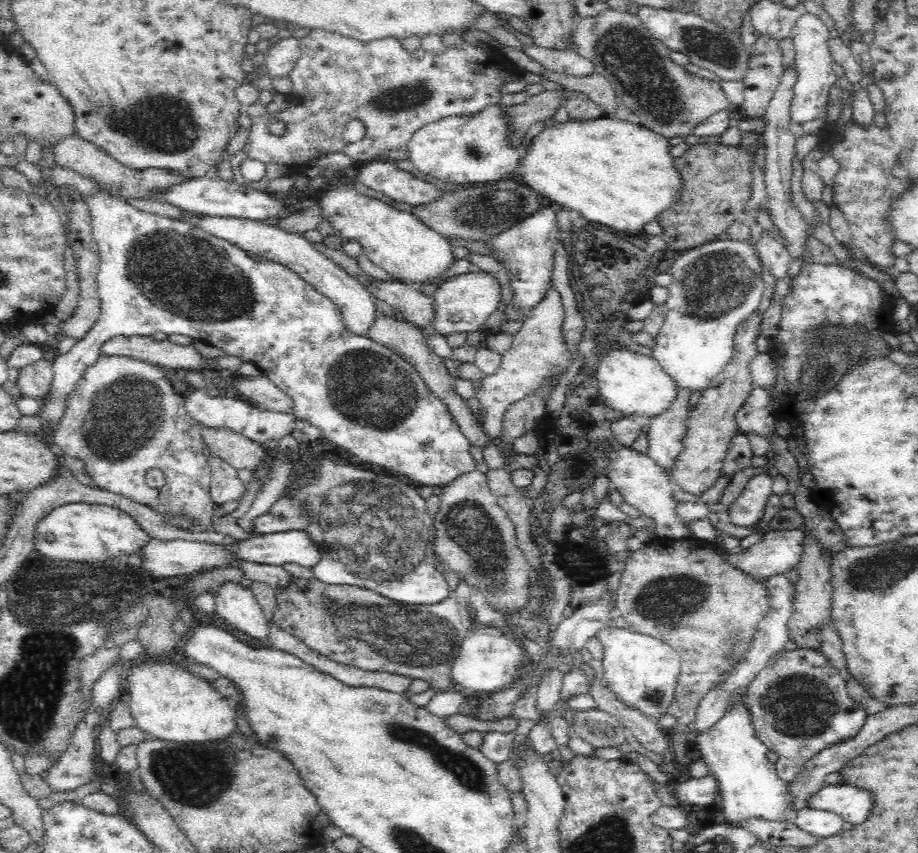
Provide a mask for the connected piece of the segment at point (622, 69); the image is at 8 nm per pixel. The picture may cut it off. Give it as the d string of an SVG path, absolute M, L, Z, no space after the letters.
M609 8L596 16L580 17L575 24L572 40L577 48L575 51L594 64L594 72L608 80L616 91L618 100L622 100L622 104L638 118L638 125L662 135L665 139L688 136L711 114L732 109L722 91L721 82L708 81L706 77L692 75L686 72L683 66L674 64L672 59L668 58L669 48L650 34L637 14L632 15L628 10L618 12Z

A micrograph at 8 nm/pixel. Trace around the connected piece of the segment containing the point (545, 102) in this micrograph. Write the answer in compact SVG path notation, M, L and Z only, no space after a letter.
M544 90L529 96L521 105L501 104L500 114L504 117L508 144L516 149L521 148L523 136L534 122L554 117L562 98L560 91Z

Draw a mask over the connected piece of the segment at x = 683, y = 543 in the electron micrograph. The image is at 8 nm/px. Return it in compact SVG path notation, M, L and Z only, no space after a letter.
M656 538L650 540L643 549L632 551L626 558L615 601L616 614L621 615L630 624L631 629L665 641L680 655L680 672L674 690L674 700L666 708L666 712L672 714L677 722L673 726L677 734L669 737L671 752L675 756L674 761L684 768L687 767L686 776L690 780L693 778L689 769L692 761L688 758L686 750L689 743L689 726L696 718L700 701L730 670L726 654L730 656L732 650L745 652L752 642L756 626L768 610L766 587L764 583L754 580L731 565L710 543L700 542L695 538L690 540Z

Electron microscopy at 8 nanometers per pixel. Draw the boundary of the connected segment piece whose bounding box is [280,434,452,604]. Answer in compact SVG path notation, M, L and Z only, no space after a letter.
M291 434L280 440L280 446L288 446L296 457L293 480L283 496L298 501L298 507L302 507L300 511L306 517L304 533L311 538L313 546L318 547L320 560L310 566L314 576L326 584L370 589L404 604L436 604L452 596L444 575L437 569L438 560L433 547L436 529L426 509L426 499L420 496L419 487L410 488L402 484L407 481L395 474L374 474L372 470L362 470L362 466L350 465L328 456L304 456L300 459L298 454L304 445Z

